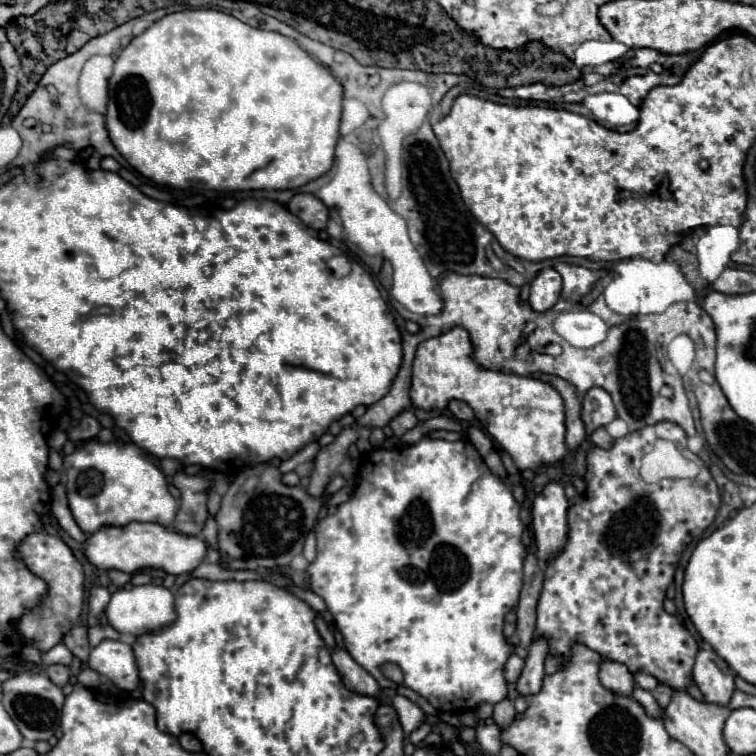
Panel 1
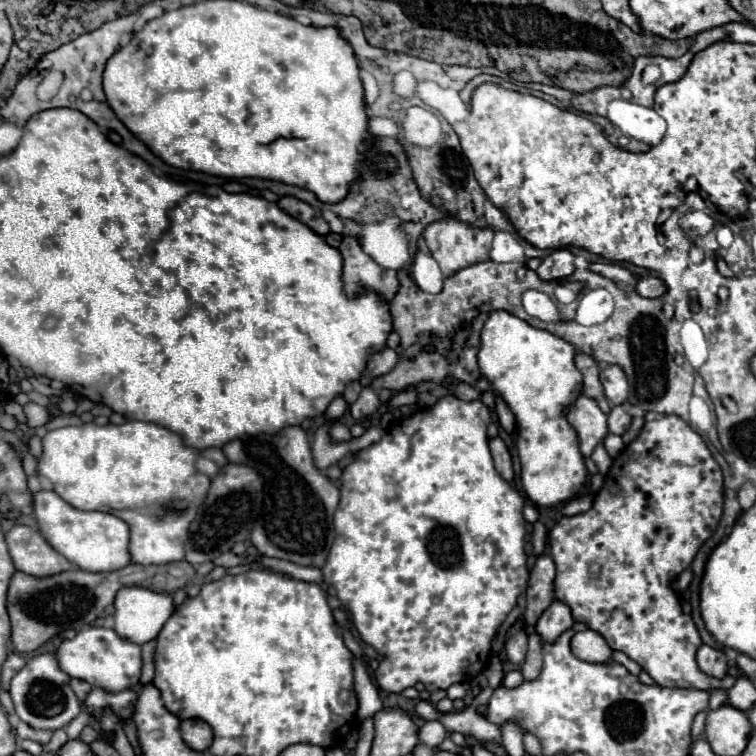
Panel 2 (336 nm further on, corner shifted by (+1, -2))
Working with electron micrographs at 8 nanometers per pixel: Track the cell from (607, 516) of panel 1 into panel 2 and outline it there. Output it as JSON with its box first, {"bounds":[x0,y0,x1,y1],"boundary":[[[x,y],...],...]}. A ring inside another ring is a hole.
{"bounds":[548,416,734,692],"boundary":[[[662,416],[646,422],[638,438],[614,458],[606,474],[606,484],[596,494],[592,508],[576,516],[564,516],[548,534],[550,554],[556,564],[556,600],[570,606],[574,622],[598,632],[612,650],[620,650],[632,658],[658,686],[710,692],[714,688],[732,688],[734,684],[734,678],[732,682],[716,680],[696,666],[696,650],[702,640],[692,618],[682,612],[678,594],[670,586],[692,564],[702,542],[714,534],[722,516],[722,504],[722,470],[700,434],[678,416]],[[592,564],[600,566],[598,576],[590,574]]]}

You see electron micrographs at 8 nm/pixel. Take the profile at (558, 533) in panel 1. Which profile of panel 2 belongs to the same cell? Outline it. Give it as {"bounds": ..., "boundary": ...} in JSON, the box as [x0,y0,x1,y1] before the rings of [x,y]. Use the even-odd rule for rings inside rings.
{"bounds":[478,310,588,506],"boundary":[[[504,310],[492,312],[482,330],[478,364],[484,378],[492,382],[494,392],[506,400],[516,416],[516,450],[522,466],[520,482],[528,498],[538,506],[554,506],[572,500],[588,474],[576,432],[566,420],[566,408],[582,390],[582,374],[574,366],[574,354],[574,346],[562,338],[532,328]]]}

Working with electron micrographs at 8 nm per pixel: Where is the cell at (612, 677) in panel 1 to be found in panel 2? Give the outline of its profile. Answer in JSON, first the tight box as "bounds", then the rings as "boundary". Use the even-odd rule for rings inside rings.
{"bounds":[572,630,612,664],"boundary":[[[584,630],[584,632],[574,634],[572,652],[580,660],[586,660],[592,664],[608,664],[612,660],[612,648],[594,630]]]}

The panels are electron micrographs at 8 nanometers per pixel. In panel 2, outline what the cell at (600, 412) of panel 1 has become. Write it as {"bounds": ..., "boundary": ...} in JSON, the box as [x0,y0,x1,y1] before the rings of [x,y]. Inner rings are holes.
{"bounds":[600,366,628,404],"boundary":[[[604,366],[600,372],[600,382],[604,386],[604,396],[614,404],[624,404],[628,398],[628,382],[618,366]]]}

